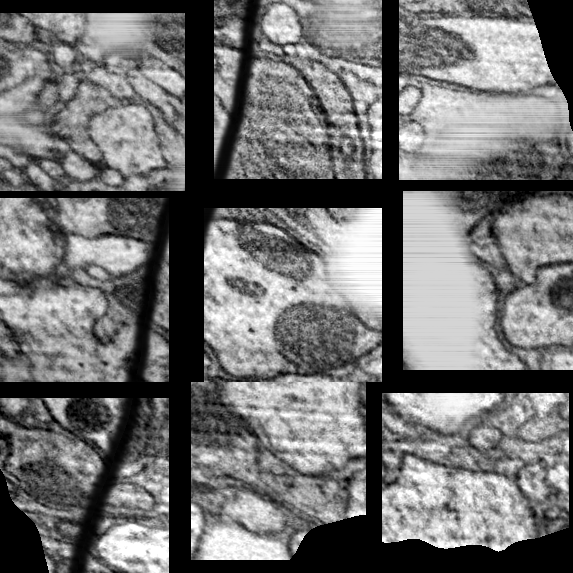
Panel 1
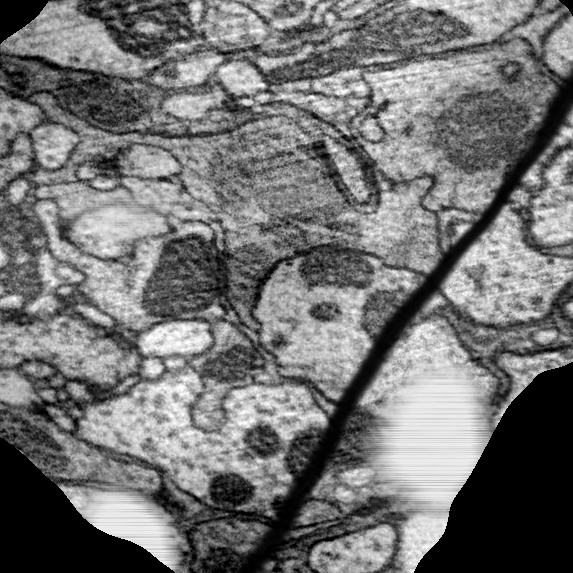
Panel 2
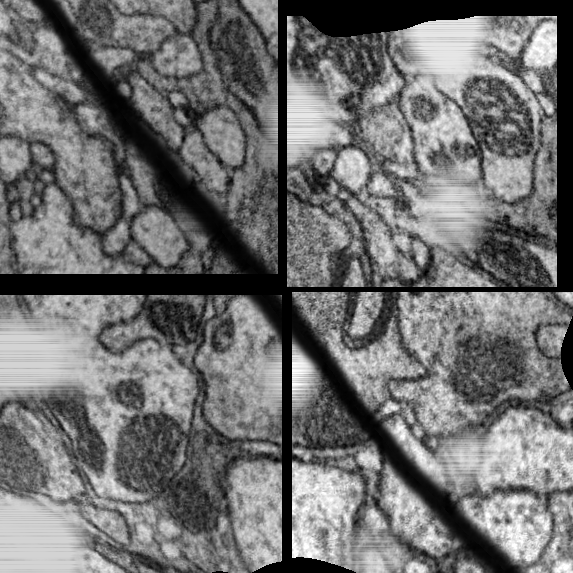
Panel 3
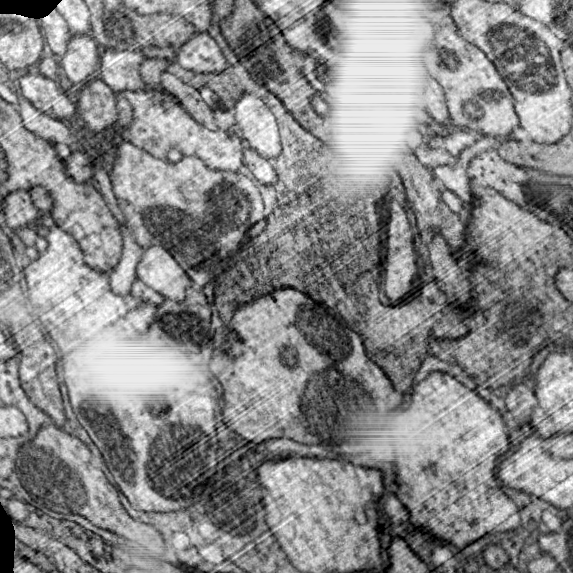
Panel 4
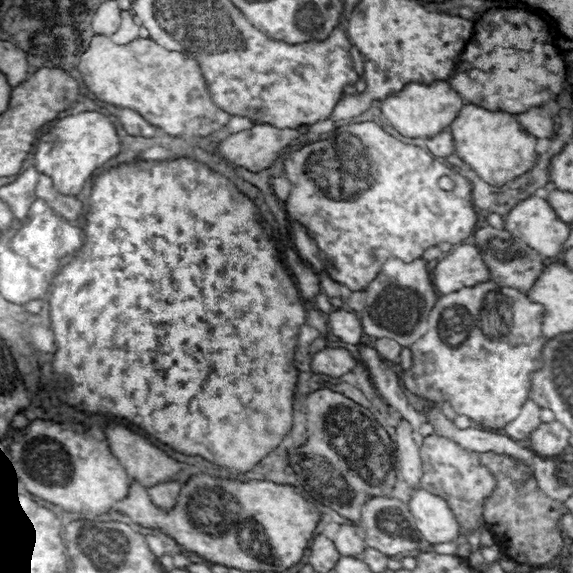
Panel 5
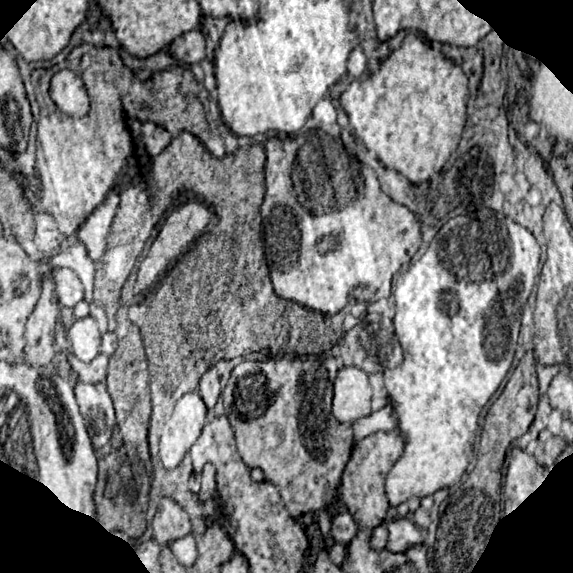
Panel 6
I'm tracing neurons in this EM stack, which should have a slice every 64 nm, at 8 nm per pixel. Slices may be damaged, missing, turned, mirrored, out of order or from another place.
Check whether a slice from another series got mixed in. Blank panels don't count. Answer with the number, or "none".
5

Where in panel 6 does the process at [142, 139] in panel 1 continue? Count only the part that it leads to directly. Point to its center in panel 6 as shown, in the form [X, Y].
[273, 543]

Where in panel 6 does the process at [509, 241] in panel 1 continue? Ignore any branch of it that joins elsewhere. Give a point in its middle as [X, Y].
[147, 13]

